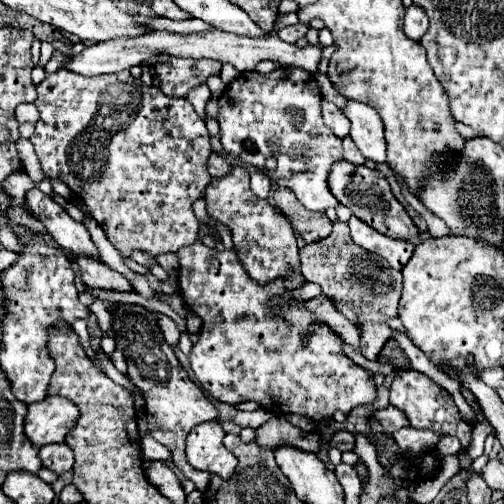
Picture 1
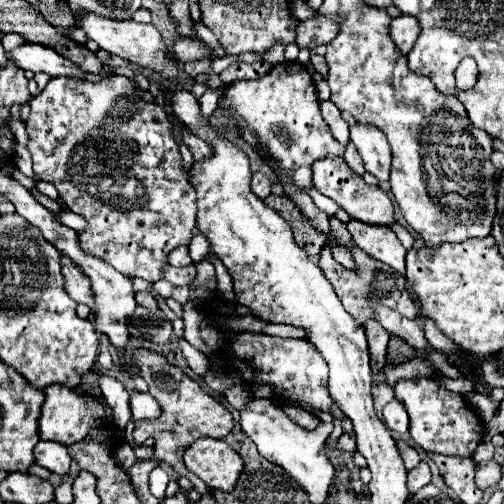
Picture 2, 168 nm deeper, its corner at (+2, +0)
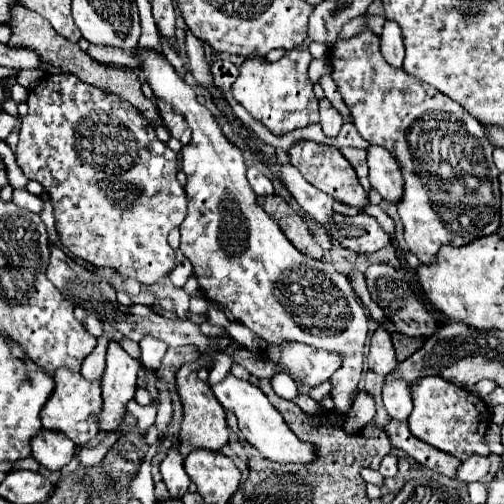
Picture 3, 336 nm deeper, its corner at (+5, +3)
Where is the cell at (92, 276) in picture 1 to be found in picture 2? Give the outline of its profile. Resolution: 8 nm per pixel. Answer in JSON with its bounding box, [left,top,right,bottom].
[62,256,90,304]

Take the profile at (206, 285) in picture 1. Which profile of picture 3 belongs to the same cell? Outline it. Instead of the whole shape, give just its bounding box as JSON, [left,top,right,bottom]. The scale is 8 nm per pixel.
[267,343,341,387]

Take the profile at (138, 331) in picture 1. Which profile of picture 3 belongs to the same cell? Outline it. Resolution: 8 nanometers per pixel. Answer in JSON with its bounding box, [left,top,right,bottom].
[179,365,229,451]

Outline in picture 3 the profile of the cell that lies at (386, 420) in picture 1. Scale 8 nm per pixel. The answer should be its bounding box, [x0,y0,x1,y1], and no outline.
[383,379,411,421]

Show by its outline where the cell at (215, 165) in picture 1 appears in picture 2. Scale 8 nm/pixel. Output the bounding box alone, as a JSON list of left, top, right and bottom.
[182,130,212,162]

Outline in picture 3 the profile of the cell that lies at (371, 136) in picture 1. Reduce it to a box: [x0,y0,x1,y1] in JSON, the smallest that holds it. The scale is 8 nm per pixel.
[367,145,403,205]

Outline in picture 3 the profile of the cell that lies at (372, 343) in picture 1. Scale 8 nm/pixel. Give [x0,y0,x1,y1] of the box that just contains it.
[369,327,397,375]

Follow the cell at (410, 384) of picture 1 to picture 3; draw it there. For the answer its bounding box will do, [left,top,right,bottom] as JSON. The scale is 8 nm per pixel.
[407,377,491,461]

